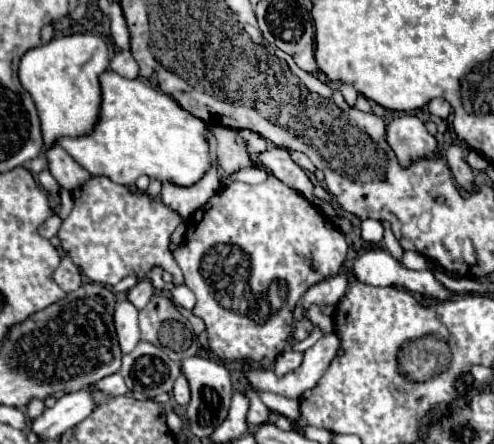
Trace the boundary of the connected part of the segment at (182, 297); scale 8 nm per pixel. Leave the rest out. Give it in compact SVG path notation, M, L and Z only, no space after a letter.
M180 283L180 285L172 285L170 287L170 295L172 295L172 301L184 309L192 309L196 299L194 299L194 293L186 287L186 283Z

